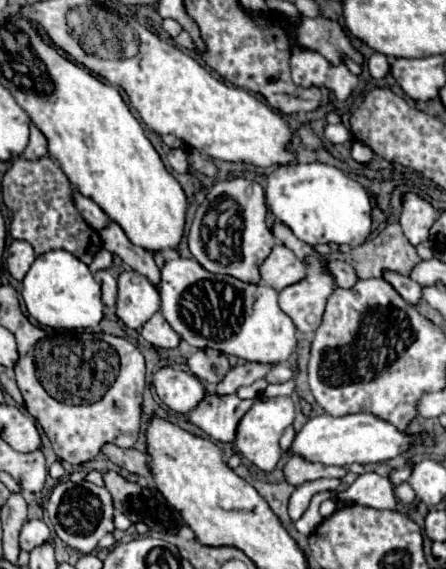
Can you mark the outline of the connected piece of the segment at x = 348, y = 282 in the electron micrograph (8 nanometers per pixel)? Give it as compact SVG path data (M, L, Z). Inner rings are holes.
M328 259L328 267L330 267L330 273L334 275L336 279L336 285L342 287L342 289L352 289L358 281L358 275L354 271L354 267L346 261L334 261L334 259Z

